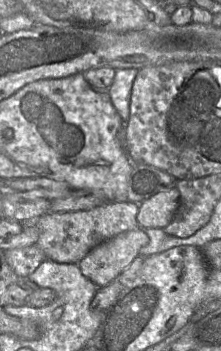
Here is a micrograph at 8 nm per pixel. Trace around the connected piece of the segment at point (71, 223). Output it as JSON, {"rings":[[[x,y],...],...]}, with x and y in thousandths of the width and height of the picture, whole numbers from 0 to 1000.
{"rings":[[[480,575],[439,590],[321,601],[213,604],[199,613],[100,635],[113,644],[163,644],[176,675],[163,695],[204,729],[262,749],[353,749],[407,712],[452,692],[570,658],[633,650],[620,632],[629,584],[611,575]]]}

